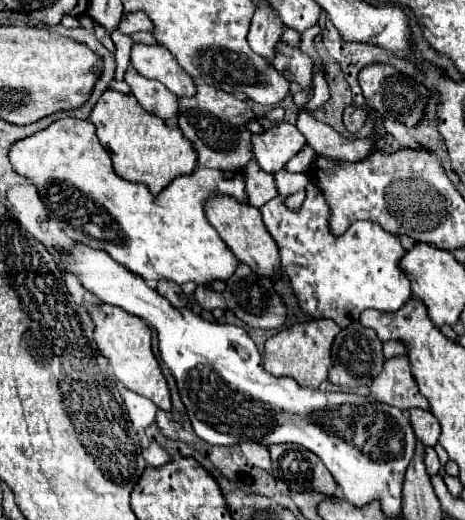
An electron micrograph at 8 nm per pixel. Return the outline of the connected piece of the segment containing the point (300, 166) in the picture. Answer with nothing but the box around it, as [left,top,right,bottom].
[285,144,316,173]

